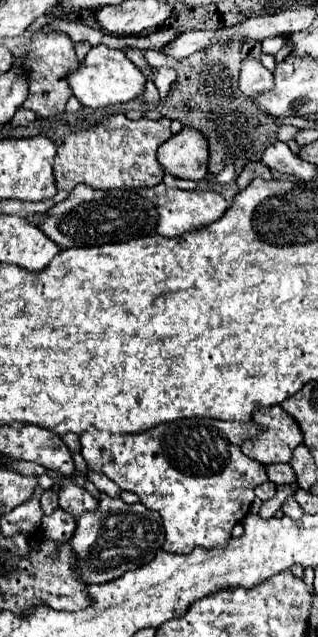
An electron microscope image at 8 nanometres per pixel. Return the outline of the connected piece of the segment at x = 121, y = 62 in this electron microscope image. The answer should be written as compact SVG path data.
M105 45L91 47L91 51L85 55L85 59L79 63L79 67L67 75L67 81L69 81L69 87L73 89L73 95L85 107L91 107L91 109L127 103L145 91L143 73L125 57L123 51L111 49Z

